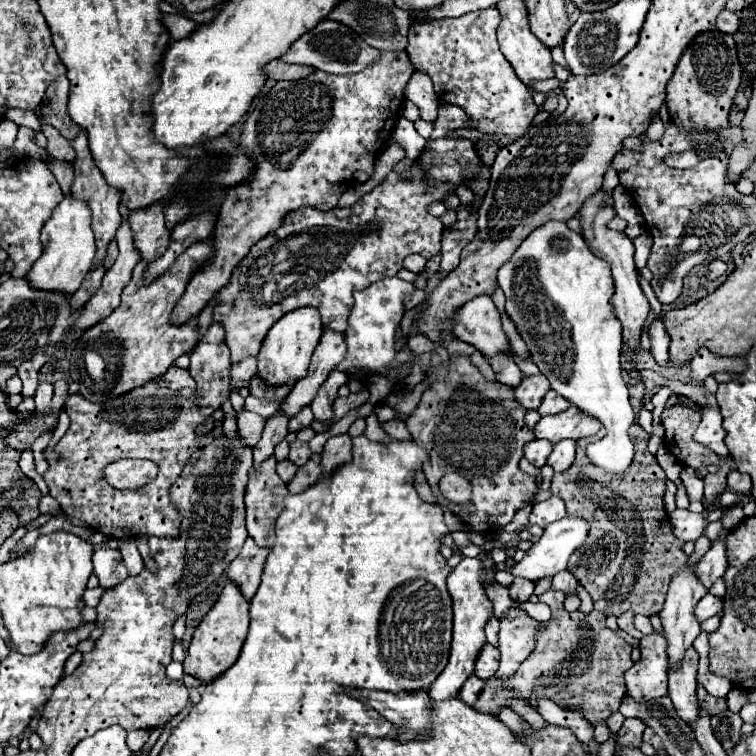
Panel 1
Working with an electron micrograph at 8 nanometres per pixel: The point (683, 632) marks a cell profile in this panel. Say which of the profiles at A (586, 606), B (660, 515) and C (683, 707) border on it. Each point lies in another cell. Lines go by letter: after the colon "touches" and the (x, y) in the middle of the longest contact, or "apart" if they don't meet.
A: apart
B: touches (668, 588)
C: touches (682, 660)

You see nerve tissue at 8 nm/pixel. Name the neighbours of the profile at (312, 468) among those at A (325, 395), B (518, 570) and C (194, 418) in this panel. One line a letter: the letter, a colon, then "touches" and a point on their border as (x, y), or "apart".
A: apart
B: apart
C: apart

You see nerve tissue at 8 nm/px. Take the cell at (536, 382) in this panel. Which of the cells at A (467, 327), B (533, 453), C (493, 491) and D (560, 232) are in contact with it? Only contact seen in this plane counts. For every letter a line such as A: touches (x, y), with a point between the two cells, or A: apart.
A: touches (519, 383)
B: apart
C: touches (517, 401)
D: touches (546, 378)

